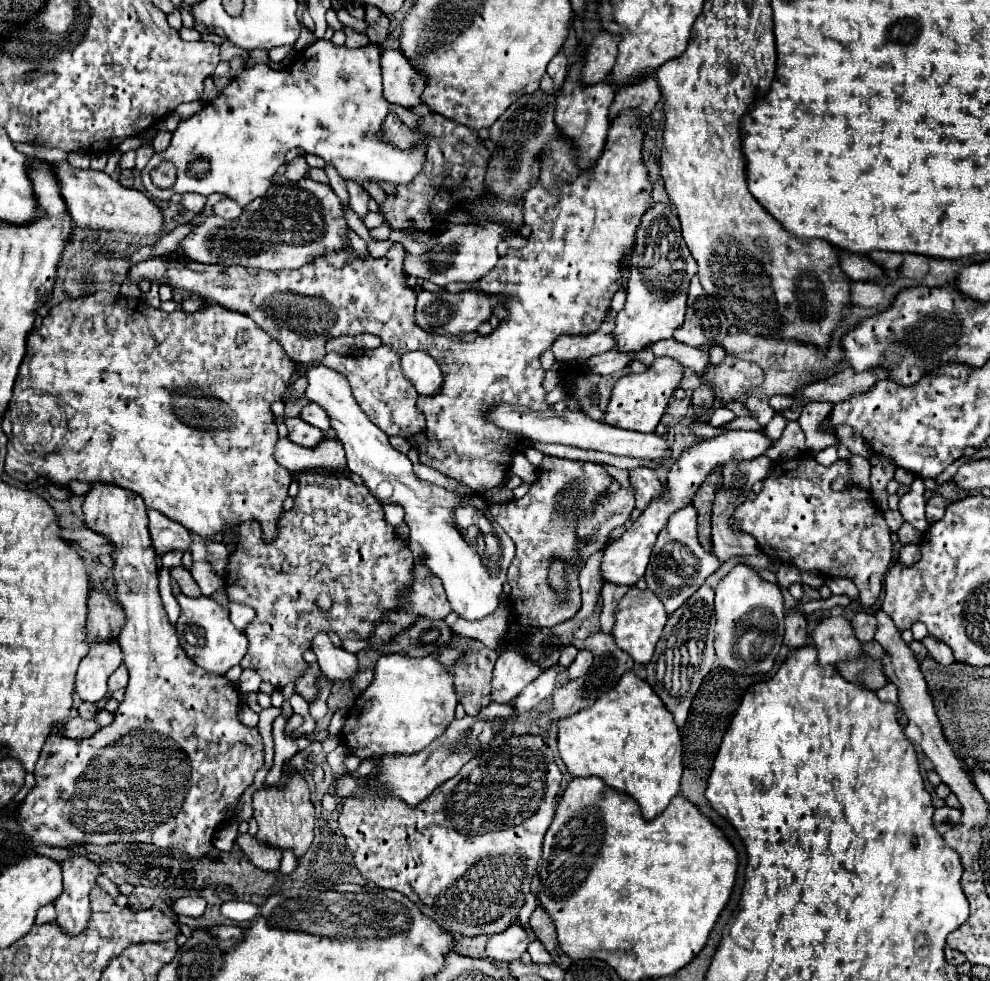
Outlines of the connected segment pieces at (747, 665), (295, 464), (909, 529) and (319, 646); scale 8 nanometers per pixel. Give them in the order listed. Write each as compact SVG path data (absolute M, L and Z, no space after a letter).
M737 564L715 588L715 650L719 666L735 674L763 674L775 664L783 644L785 604L781 588L763 580L751 566Z
M279 438L275 448L275 460L291 472L331 472L343 474L347 470L347 460L343 444L337 438L323 438L315 448L303 448L293 444L289 438Z
M903 524L899 530L897 530L897 536L899 536L899 542L903 544L903 546L907 546L907 544L919 544L921 540L923 540L923 534L919 532L919 530L915 530L911 524Z
M319 634L317 640L313 640L311 650L317 654L319 668L331 682L351 684L355 680L357 670L359 670L357 656L335 648L327 634Z

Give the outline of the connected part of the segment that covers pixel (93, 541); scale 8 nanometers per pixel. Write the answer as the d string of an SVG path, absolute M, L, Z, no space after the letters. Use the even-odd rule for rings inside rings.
M63 528L63 534L61 534L65 540L69 540L69 542L75 542L75 544L79 544L81 548L85 548L87 552L91 552L93 556L103 556L103 554L107 554L107 556L111 556L113 552L113 546L111 546L111 542L105 538L105 536L101 536L99 532L93 532L93 530L69 530L69 528Z

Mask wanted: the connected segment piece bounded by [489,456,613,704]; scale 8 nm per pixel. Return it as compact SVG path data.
M545 456L539 466L539 476L531 484L531 490L521 500L509 500L503 504L489 504L489 512L499 526L513 538L517 552L507 572L507 582L511 584L511 616L509 626L503 636L503 644L495 648L497 664L493 670L493 692L491 700L507 704L511 702L529 682L533 682L541 668L529 658L529 654L519 646L527 636L541 628L551 628L575 616L581 608L579 592L579 572L581 566L571 566L567 576L567 588L555 592L547 580L551 568L551 556L563 556L571 560L579 554L577 520L581 516L593 516L601 494L611 484L611 474L595 462L579 462L557 456Z

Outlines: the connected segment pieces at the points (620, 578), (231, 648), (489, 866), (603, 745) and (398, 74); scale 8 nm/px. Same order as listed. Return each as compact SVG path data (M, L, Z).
M733 430L733 432L721 434L721 436L711 438L711 440L701 440L697 444L691 444L689 448L685 448L667 472L667 486L663 490L663 496L653 498L651 504L647 506L647 510L643 510L641 516L633 522L633 526L627 528L627 532L621 538L613 540L605 548L605 556L603 556L603 564L601 564L603 578L609 580L609 582L635 586L635 582L645 576L645 570L647 570L649 556L651 556L653 544L657 540L657 534L667 526L669 518L677 510L691 504L691 498L699 490L699 486L707 478L707 474L711 470L715 470L717 466L723 466L727 462L755 460L761 454L765 454L771 448L771 444L773 444L773 440L763 430L755 430L755 432L753 430Z
M179 594L177 602L181 606L181 614L175 628L177 628L179 644L183 646L187 656L203 670L213 674L225 674L229 668L237 666L247 652L247 638L231 624L229 612L207 596L189 598L185 594Z
M533 734L511 736L503 744L485 750L483 754L469 760L457 776L443 782L439 788L435 788L431 792L431 796L427 796L421 804L415 804L415 806L405 804L397 796L381 794L369 782L365 782L363 788L367 790L363 796L349 796L343 802L343 808L339 812L337 822L339 822L339 832L345 836L347 848L353 854L355 866L357 866L359 874L367 882L371 882L371 884L375 884L379 888L395 888L395 890L403 892L405 896L411 896L411 900L415 900L419 904L419 908L423 908L423 914L431 916L437 924L443 924L443 928L447 928L449 932L457 932L457 934L463 934L463 936L479 936L479 934L493 936L493 934L505 932L519 918L519 910L523 908L525 898L531 892L531 882L533 882L533 878L535 878L535 874L537 874L537 870L541 866L543 836L545 836L547 828L553 822L555 806L557 806L559 790L561 790L561 770L553 762L553 752L551 752L551 748L545 744L545 740L541 736L533 736Z
M625 672L615 688L599 696L593 706L559 720L559 754L573 776L599 776L611 788L633 796L647 820L663 812L681 786L681 734L673 714L647 680Z
M385 50L381 54L383 96L399 106L417 106L425 90L427 78L417 70L401 50Z

